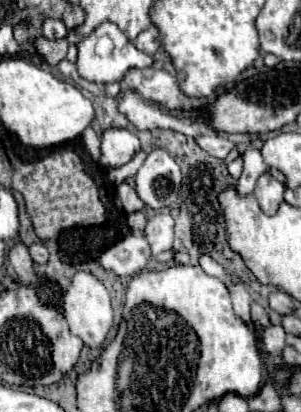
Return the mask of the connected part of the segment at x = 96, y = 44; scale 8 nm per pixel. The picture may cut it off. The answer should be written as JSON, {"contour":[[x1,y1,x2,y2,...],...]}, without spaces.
{"contour":[[104,22,78,44,76,66,78,66,78,72,80,72,82,78,96,82,96,84,108,84,108,82,120,82,130,68,152,66,152,58,148,54,136,50,130,44,130,40,126,38,126,34,116,24]]}

